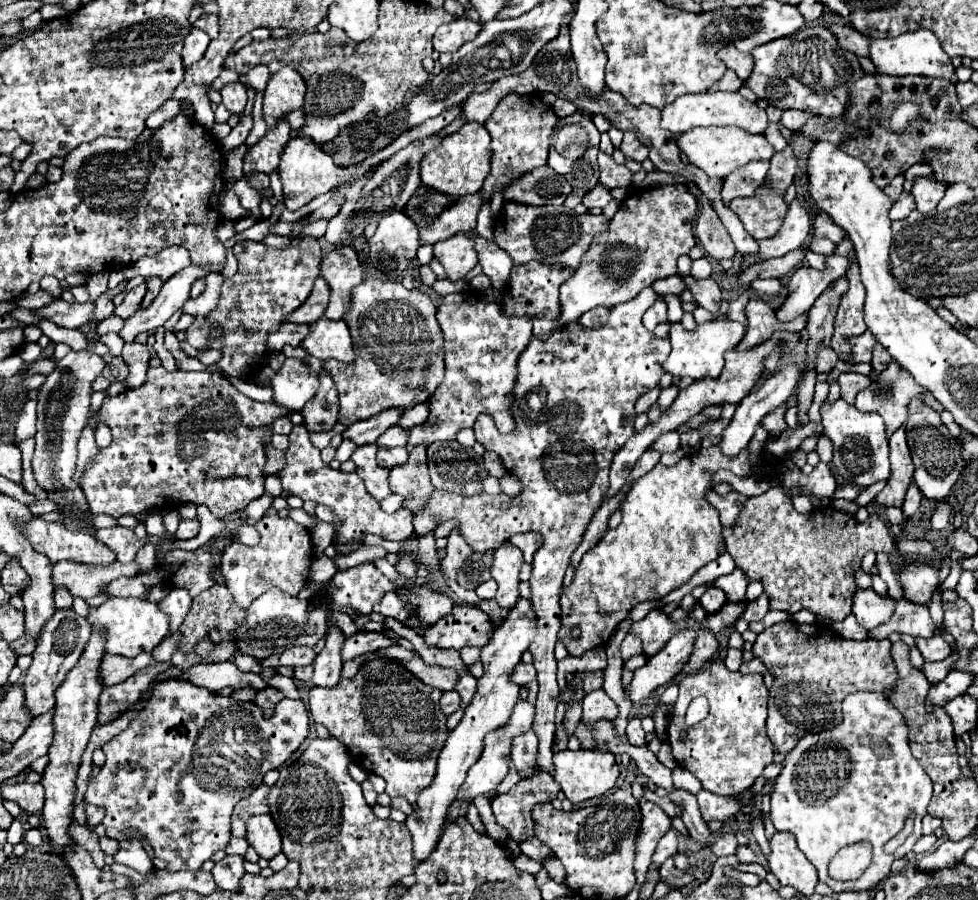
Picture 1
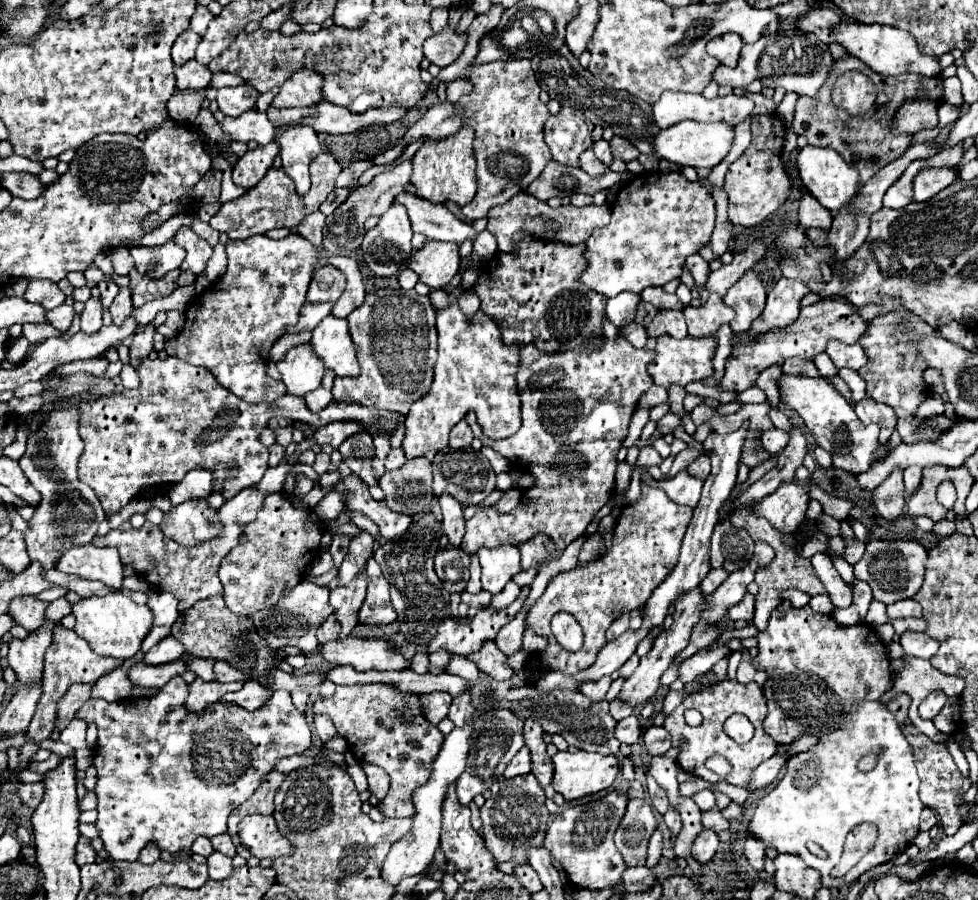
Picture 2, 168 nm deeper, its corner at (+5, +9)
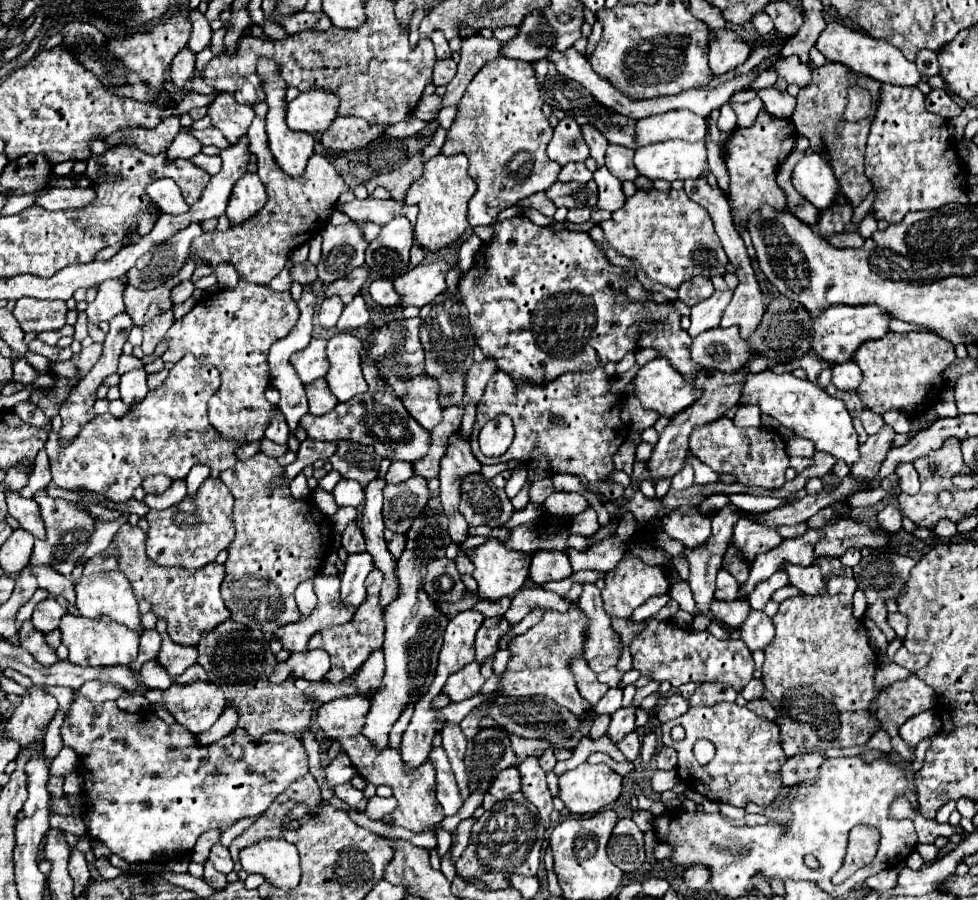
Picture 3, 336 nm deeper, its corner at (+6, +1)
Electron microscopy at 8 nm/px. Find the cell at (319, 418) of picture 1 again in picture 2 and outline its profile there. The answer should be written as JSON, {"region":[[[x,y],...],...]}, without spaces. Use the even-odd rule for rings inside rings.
{"region":[[[326,370],[322,384],[320,384],[316,390],[312,390],[310,394],[304,396],[306,406],[308,406],[310,412],[320,412],[320,410],[324,410],[324,408],[332,402],[332,392],[330,392],[330,390],[332,390],[334,376],[336,376],[336,374],[334,374],[332,370]]]}

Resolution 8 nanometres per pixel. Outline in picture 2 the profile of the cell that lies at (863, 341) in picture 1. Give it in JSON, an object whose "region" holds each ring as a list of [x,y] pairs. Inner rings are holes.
{"region":[[[830,340],[826,346],[826,354],[830,356],[830,360],[834,362],[836,368],[852,368],[852,370],[860,370],[866,364],[866,352],[860,346],[860,342],[856,344],[842,344],[838,340]]]}

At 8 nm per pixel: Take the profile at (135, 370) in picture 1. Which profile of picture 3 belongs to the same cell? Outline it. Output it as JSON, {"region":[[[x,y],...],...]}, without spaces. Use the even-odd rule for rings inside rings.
{"region":[[[171,308],[167,312],[159,314],[157,318],[153,318],[153,322],[143,328],[143,344],[141,344],[141,348],[143,348],[145,354],[151,354],[155,350],[157,342],[167,334],[167,330],[171,328],[173,322],[175,322],[175,318],[173,318],[173,308]]]}

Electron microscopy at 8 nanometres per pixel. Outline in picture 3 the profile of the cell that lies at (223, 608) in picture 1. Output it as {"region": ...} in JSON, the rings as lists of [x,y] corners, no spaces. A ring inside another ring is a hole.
{"region":[[[227,620],[217,626],[217,630],[211,630],[205,638],[201,638],[201,646],[197,646],[197,650],[197,662],[205,668],[209,680],[225,692],[225,706],[237,710],[237,728],[243,728],[253,742],[259,742],[267,732],[293,734],[301,740],[305,732],[313,730],[311,720],[315,708],[319,708],[317,700],[299,692],[293,682],[285,682],[285,686],[273,686],[269,682],[269,674],[273,674],[277,660],[261,630],[253,632],[239,622]]]}

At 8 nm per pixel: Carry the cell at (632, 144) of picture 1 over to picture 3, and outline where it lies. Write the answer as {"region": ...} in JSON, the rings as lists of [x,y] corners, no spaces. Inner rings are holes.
{"region":[[[609,144],[607,156],[605,156],[605,166],[621,182],[635,180],[639,176],[637,174],[637,168],[633,164],[633,150],[631,148],[625,148],[625,146]]]}

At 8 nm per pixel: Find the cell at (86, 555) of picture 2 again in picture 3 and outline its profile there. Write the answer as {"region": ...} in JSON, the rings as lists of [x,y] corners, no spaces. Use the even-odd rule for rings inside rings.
{"region":[[[111,572],[111,574],[97,574],[97,578],[83,578],[81,576],[81,582],[75,586],[75,592],[77,592],[77,608],[83,616],[87,618],[101,618],[101,616],[109,616],[111,620],[127,626],[129,630],[137,632],[137,634],[143,634],[143,624],[141,624],[141,612],[139,612],[139,602],[137,598],[133,596],[133,590],[129,586],[129,580],[125,578],[125,574],[117,574]]]}

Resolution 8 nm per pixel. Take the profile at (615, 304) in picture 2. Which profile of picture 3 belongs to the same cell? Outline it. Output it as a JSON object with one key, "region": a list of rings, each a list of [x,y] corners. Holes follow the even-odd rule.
{"region":[[[575,208],[575,210],[569,210],[569,214],[567,214],[567,220],[569,222],[577,222],[577,224],[587,222],[590,218],[591,210],[589,208]]]}

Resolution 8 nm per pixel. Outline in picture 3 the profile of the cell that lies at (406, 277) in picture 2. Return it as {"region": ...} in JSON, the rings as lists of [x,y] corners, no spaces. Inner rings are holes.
{"region":[[[375,280],[375,282],[371,282],[369,294],[383,308],[389,308],[389,306],[397,304],[397,294],[395,294],[393,284],[389,280]]]}

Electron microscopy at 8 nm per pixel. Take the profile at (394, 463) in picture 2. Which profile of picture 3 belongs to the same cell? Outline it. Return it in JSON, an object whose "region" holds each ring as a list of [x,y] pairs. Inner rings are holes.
{"region":[[[391,462],[391,468],[385,476],[385,482],[389,484],[399,484],[405,482],[413,476],[413,466],[409,462]]]}

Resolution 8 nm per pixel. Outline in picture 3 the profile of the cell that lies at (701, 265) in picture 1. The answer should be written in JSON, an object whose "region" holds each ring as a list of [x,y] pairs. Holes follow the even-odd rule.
{"region":[[[697,276],[695,280],[689,280],[679,288],[681,302],[685,302],[687,306],[695,306],[695,304],[707,300],[713,292],[715,292],[715,288],[713,288],[711,280],[705,276]]]}

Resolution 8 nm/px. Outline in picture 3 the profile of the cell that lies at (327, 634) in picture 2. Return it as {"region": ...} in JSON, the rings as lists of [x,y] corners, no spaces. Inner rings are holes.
{"region":[[[374,568],[365,581],[367,589],[367,598],[357,608],[357,614],[353,618],[353,622],[347,622],[347,630],[337,630],[337,626],[331,626],[331,628],[325,628],[325,630],[319,630],[317,634],[313,634],[313,638],[309,640],[307,644],[307,650],[325,650],[329,656],[331,656],[331,670],[325,674],[325,682],[341,682],[345,678],[349,678],[363,662],[365,658],[369,658],[369,654],[377,648],[383,646],[383,626],[384,614],[379,612],[379,598],[381,586],[383,584],[383,573]]]}

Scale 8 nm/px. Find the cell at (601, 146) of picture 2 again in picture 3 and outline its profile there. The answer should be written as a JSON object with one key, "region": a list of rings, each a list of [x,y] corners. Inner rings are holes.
{"region":[[[605,166],[599,168],[593,178],[599,186],[599,204],[597,204],[597,208],[609,210],[609,212],[619,210],[625,204],[625,194],[621,190],[621,182],[617,178],[613,178],[613,174]]]}

